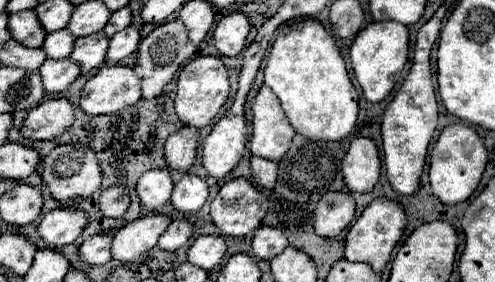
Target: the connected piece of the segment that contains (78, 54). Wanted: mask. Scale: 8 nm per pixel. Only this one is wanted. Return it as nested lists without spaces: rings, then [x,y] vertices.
[[[98,31],[96,35],[76,39],[70,59],[80,67],[82,73],[88,73],[92,69],[98,69],[100,63],[104,63],[106,49],[108,49],[108,37],[102,31]]]

